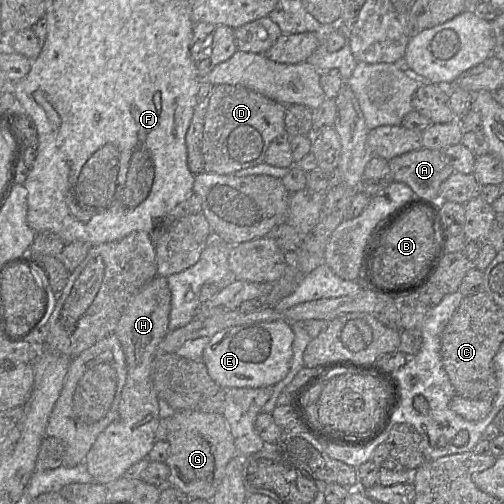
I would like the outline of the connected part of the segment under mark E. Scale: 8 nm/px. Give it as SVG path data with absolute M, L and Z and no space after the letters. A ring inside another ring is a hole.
M285 319L229 327L210 337L202 361L212 380L224 389L272 387L290 369L293 341L291 323Z

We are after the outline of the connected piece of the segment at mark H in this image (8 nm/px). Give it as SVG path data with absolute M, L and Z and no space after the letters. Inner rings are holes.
M157 275L132 297L114 331L125 354L127 378L117 418L99 434L83 462L94 482L110 485L123 477L132 465L148 457L156 442L155 431L160 418L159 399L152 384L152 363L159 343L169 332L170 310L167 278Z

